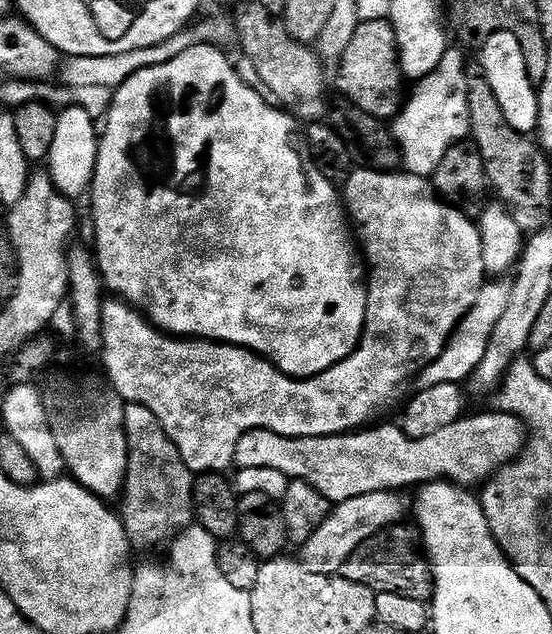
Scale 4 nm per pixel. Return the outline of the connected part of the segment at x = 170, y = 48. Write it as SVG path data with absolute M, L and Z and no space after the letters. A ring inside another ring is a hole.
M203 19L199 24L196 22L190 29L178 31L169 41L161 45L153 45L149 49L133 49L133 53L117 53L116 55L106 55L105 57L93 57L92 55L76 55L68 58L62 64L62 82L66 86L105 86L118 89L122 83L129 81L133 73L141 69L149 69L153 65L165 65L165 61L173 61L173 57L181 57L185 49L196 47L199 43L209 43L212 45L223 45L227 38L232 38L233 23L227 19ZM195 27L195 28L194 28ZM192 30L192 31L191 31Z

